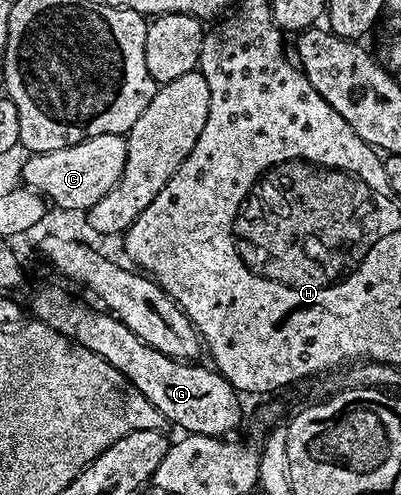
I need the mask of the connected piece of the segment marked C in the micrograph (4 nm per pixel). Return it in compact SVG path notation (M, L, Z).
M99 134L87 137L75 146L63 146L61 150L32 153L22 166L20 179L24 187L42 193L50 205L58 204L69 212L77 212L80 208L82 211L95 206L95 202L119 182L126 162L125 136Z

